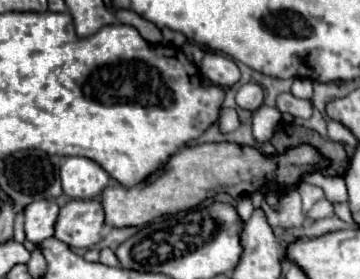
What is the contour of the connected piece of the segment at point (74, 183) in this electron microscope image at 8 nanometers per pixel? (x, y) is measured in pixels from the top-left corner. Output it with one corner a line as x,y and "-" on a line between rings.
66,157
60,167
62,189
72,199
94,199
106,189
110,177
94,161
86,157

